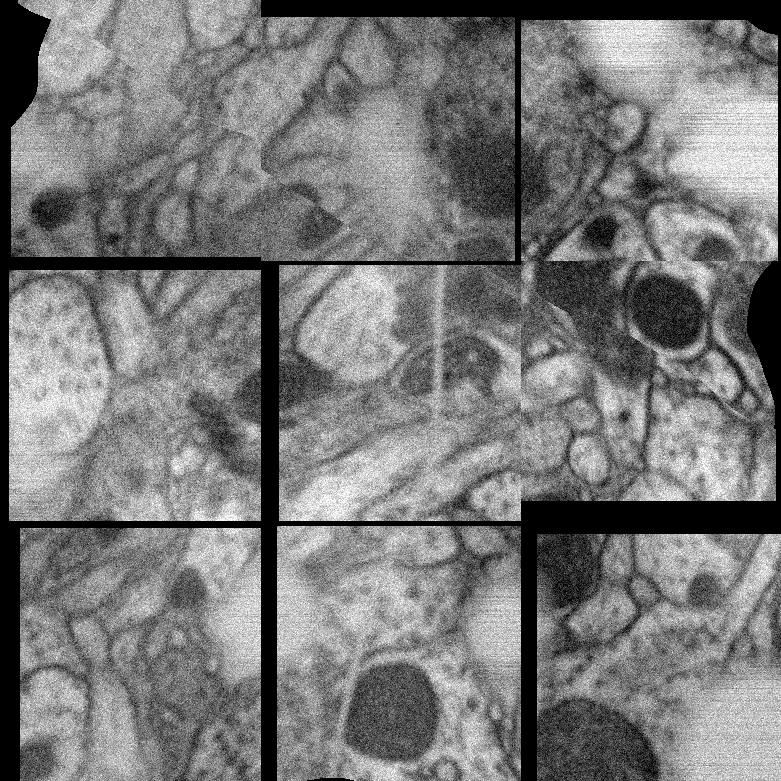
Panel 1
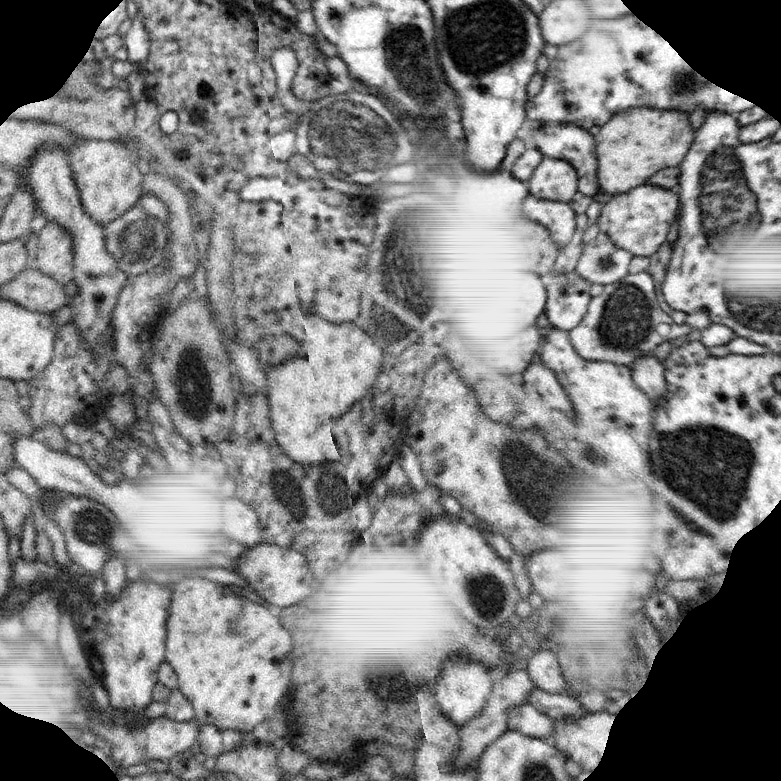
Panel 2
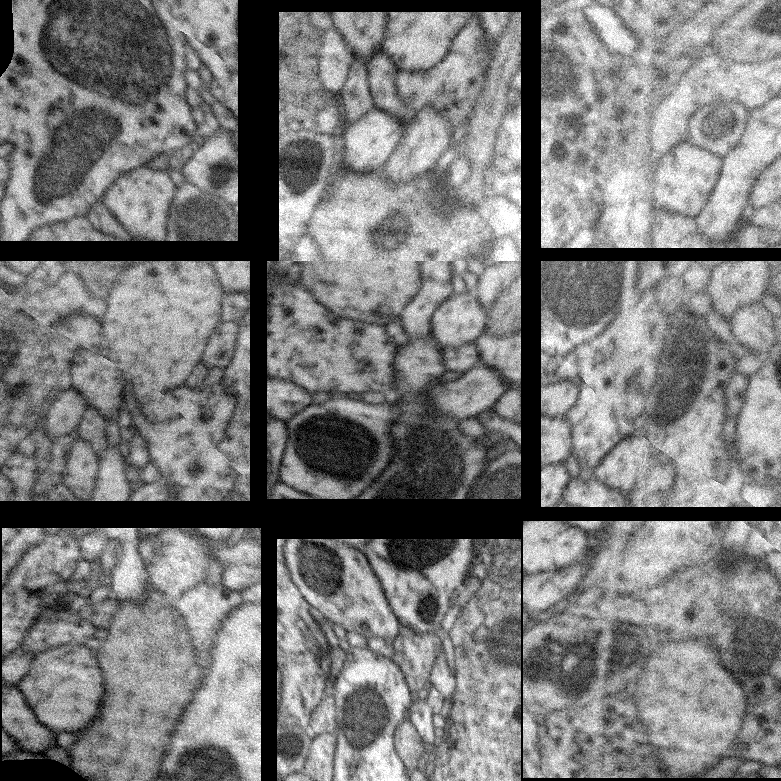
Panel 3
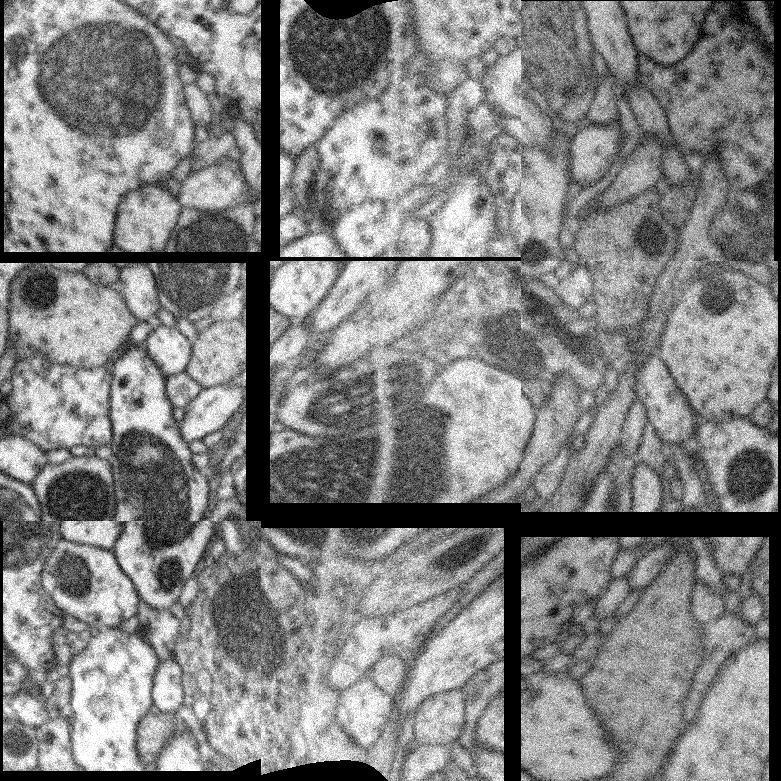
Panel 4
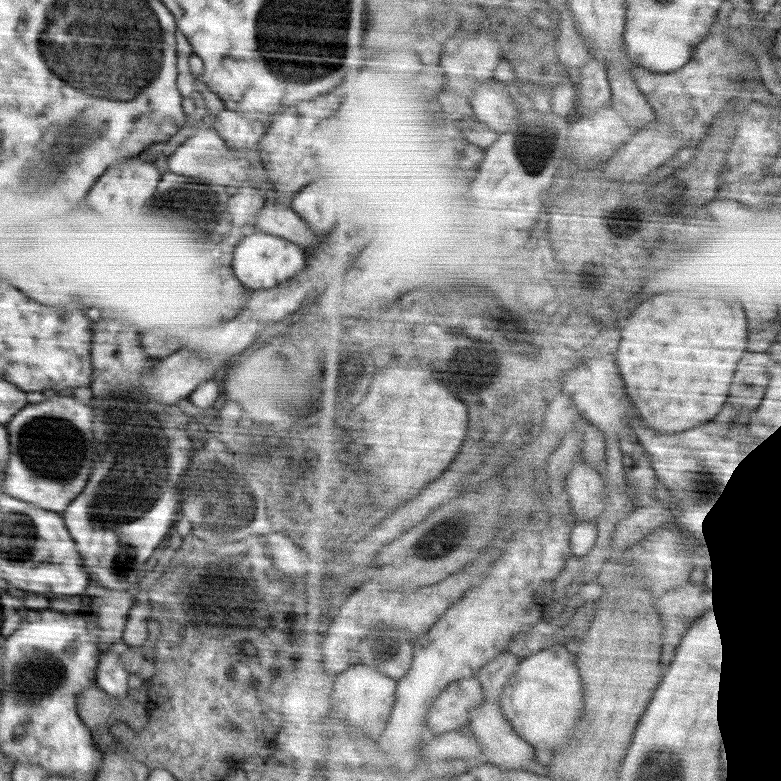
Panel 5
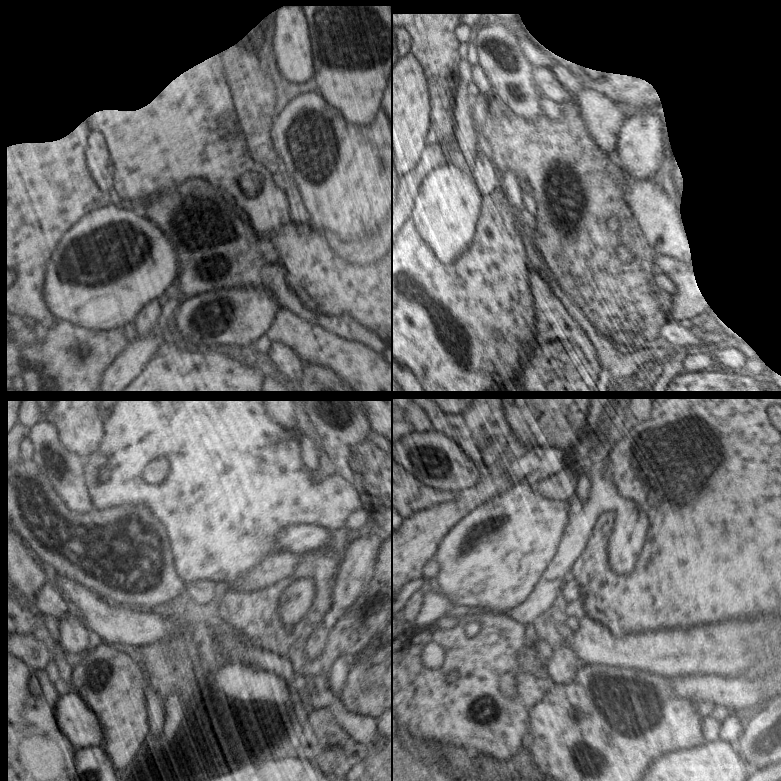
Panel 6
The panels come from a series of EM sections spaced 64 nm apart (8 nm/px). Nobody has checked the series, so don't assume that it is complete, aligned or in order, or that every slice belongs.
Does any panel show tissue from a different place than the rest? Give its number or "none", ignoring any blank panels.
6

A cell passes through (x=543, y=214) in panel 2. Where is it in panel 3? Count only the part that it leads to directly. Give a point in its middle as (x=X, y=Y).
(x=495, y=281)

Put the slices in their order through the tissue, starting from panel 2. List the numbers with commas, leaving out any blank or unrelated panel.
2, 3, 5, 1, 4

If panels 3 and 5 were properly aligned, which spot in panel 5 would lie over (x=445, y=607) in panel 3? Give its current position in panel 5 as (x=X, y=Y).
(x=143, y=566)

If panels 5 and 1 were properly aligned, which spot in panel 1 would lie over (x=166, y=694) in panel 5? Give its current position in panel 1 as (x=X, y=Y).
(x=570, y=98)

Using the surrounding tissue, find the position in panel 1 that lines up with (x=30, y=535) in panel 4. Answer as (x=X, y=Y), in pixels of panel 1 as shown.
(x=742, y=276)

